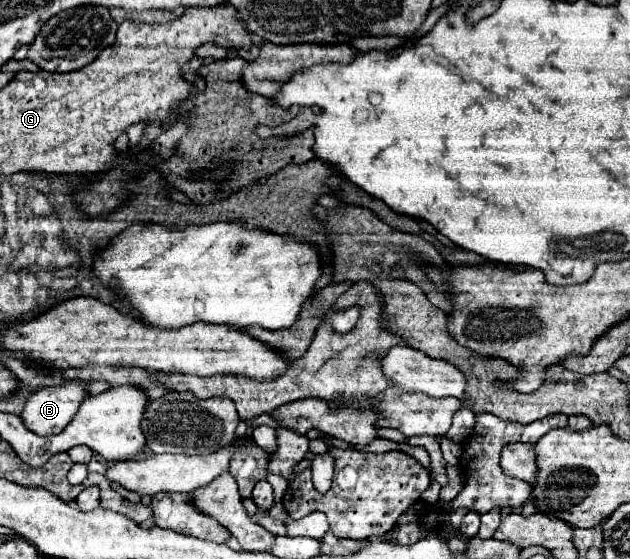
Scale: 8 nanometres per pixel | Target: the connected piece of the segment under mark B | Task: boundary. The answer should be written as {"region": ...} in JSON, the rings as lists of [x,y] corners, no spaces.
{"region":[[[64,381],[60,385],[36,389],[22,411],[26,427],[38,435],[60,433],[90,395],[88,383],[90,381]]]}

